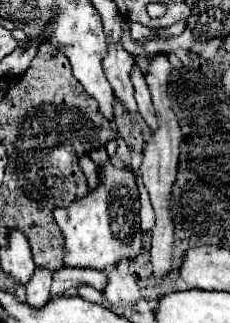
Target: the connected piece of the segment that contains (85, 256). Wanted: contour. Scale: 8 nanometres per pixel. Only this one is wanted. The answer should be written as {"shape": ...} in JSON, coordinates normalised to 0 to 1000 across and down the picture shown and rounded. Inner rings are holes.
{"shape":[[[478,489],[426,514],[435,570],[383,594],[383,607],[348,613],[348,625],[313,625],[313,638],[243,644],[235,675],[270,706],[287,737],[287,786],[278,817],[313,830],[417,830],[461,836],[522,811],[530,799],[583,799],[617,768],[609,724],[609,613],[591,545],[557,514],[513,514]]]}

